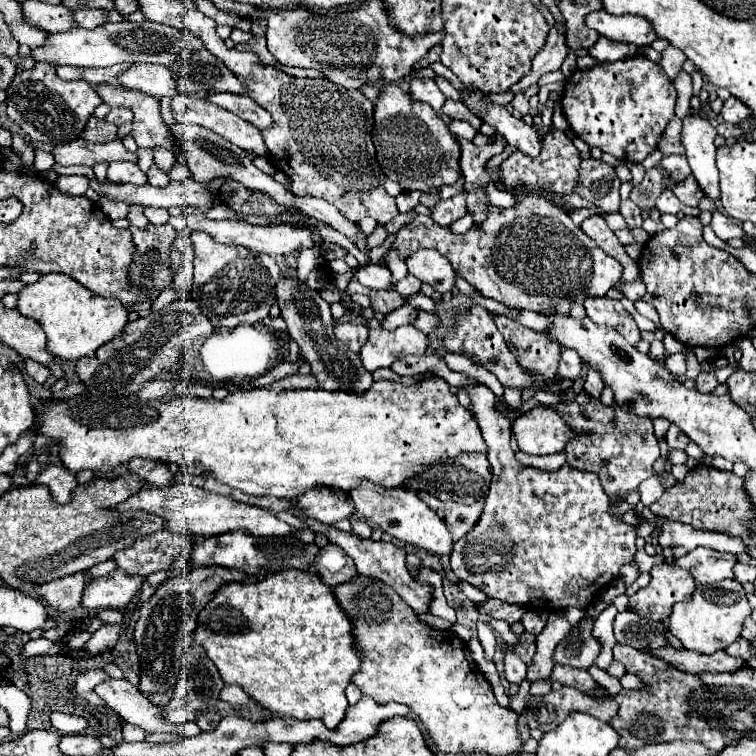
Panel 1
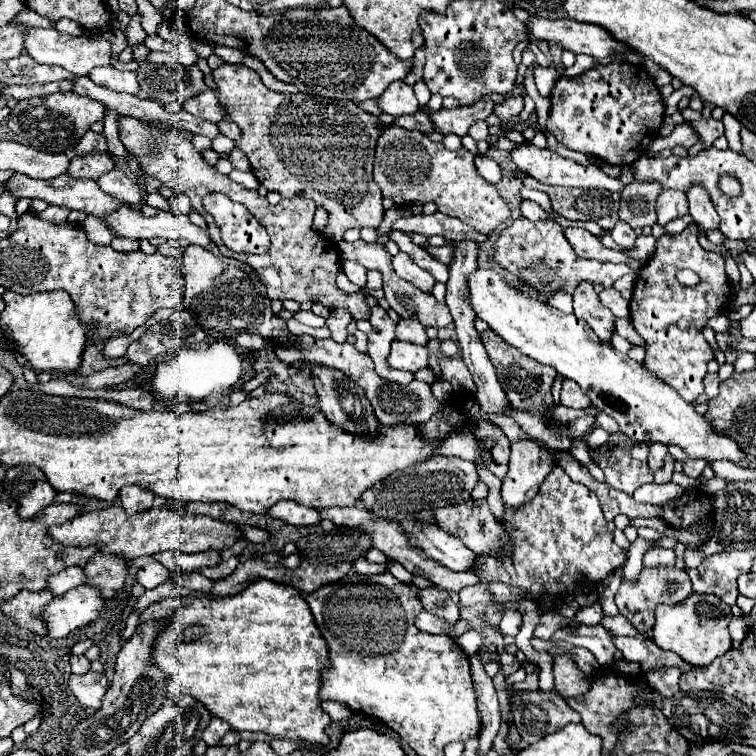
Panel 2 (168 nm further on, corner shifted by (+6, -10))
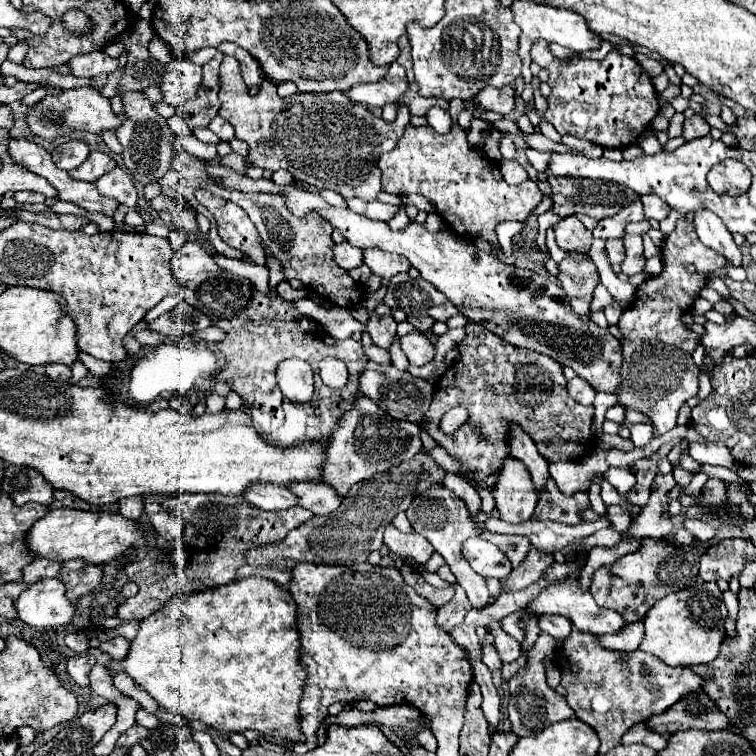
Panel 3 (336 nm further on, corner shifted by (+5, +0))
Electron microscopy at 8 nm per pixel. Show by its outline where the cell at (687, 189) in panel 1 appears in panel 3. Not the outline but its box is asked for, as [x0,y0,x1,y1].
[643,194,671,220]

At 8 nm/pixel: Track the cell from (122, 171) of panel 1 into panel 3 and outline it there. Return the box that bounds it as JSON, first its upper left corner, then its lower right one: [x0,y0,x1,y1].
[95,168,137,208]

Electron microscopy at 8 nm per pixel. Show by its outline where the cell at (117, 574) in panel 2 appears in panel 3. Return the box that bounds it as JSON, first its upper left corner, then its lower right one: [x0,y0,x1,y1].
[61,558,103,602]

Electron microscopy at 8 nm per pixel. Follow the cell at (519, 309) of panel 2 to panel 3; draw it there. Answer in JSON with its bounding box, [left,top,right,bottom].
[207,158,623,394]

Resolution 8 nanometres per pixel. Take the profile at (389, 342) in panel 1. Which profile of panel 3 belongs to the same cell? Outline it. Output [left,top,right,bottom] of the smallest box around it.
[399,332,435,366]

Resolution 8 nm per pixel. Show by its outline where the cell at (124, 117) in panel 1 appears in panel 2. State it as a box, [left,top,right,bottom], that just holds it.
[74,130,106,156]

